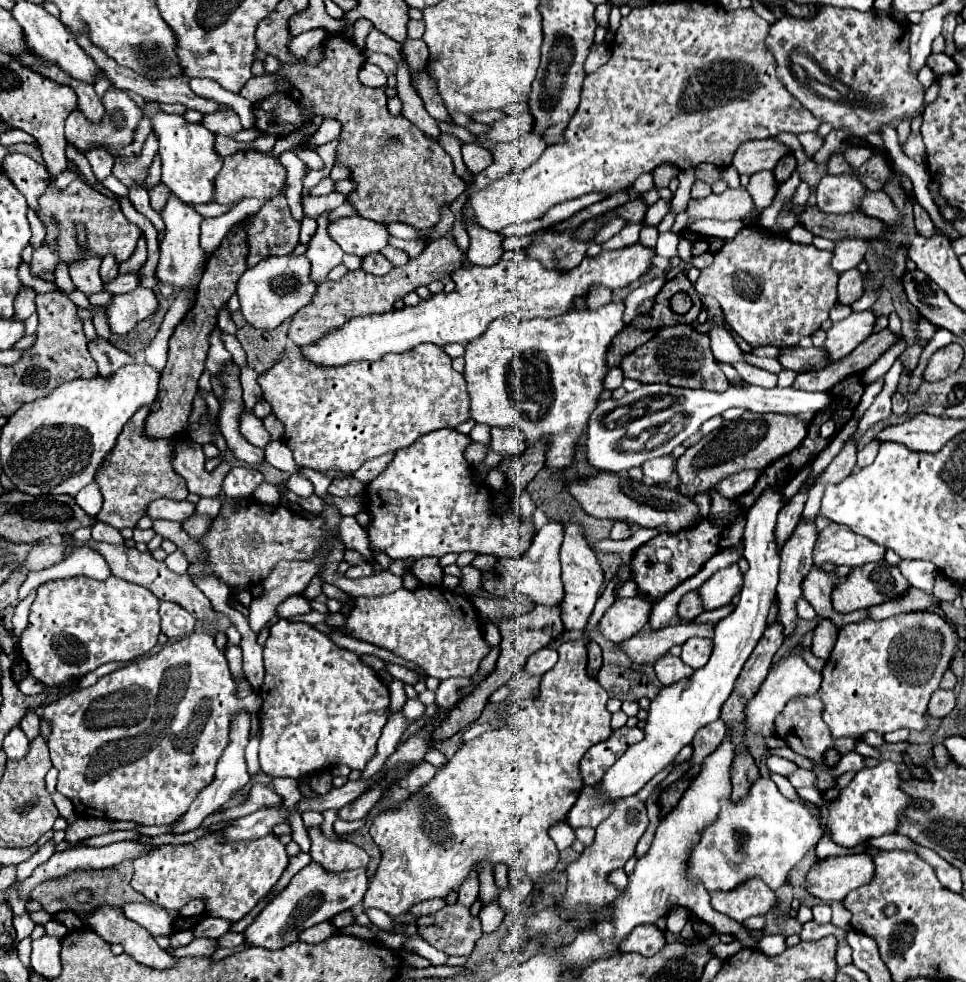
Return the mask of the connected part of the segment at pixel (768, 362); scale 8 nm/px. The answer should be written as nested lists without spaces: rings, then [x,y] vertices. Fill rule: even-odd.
[[[751,353],[744,356],[745,362],[755,367],[767,370],[769,372],[779,374],[783,369],[783,366],[778,362],[776,358],[761,358]]]

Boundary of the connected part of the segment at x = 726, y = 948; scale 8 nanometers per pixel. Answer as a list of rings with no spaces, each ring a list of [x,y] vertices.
[[[734,940],[730,944],[719,943],[712,948],[712,955],[720,958],[720,960],[726,960],[730,956],[734,956],[738,950],[742,949],[742,942],[740,940]]]

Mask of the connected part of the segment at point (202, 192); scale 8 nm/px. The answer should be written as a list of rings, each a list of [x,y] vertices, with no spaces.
[[[148,102],[142,112],[152,118],[154,132],[160,138],[162,182],[182,200],[190,204],[208,204],[214,200],[214,180],[222,168],[222,158],[214,150],[214,134],[202,124],[190,124],[178,114],[164,114],[160,104]]]

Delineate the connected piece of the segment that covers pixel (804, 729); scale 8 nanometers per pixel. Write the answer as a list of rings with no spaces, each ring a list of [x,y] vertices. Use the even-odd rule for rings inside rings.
[[[812,694],[812,696],[794,696],[792,702],[788,700],[788,704],[782,710],[782,714],[774,722],[776,724],[776,736],[782,738],[792,752],[796,752],[800,756],[806,756],[816,766],[826,766],[824,754],[828,750],[834,748],[840,756],[844,756],[848,752],[852,752],[856,748],[856,744],[858,744],[856,738],[832,738],[828,726],[822,720],[822,712],[824,712],[824,704],[822,704],[822,700],[820,700],[818,694]]]

